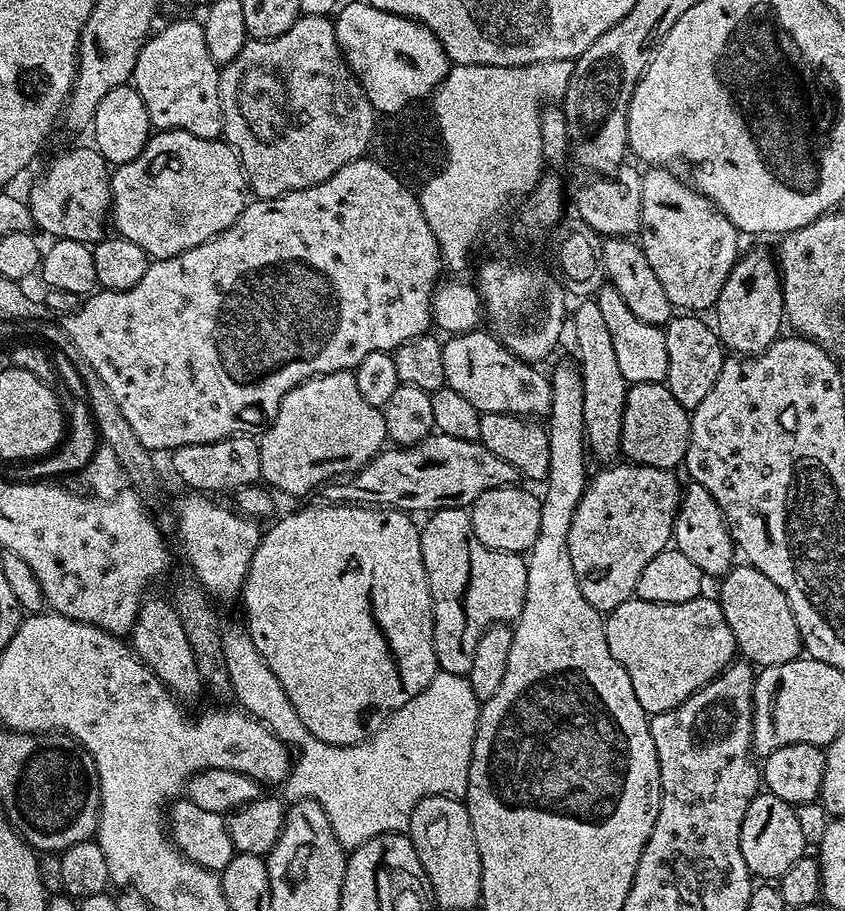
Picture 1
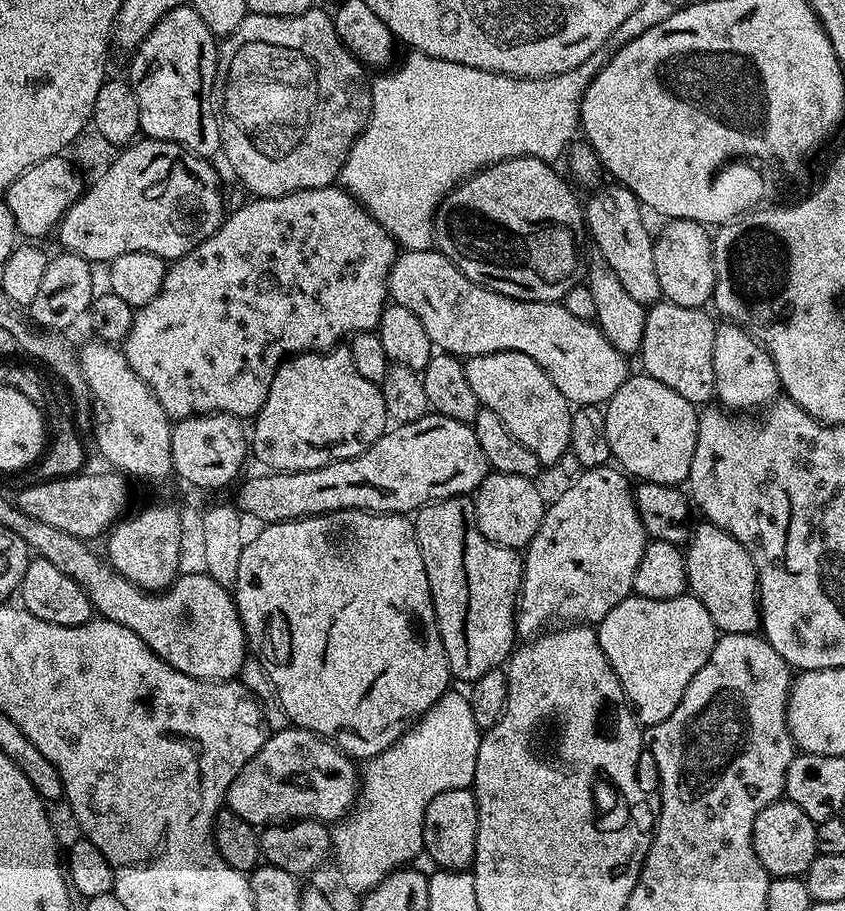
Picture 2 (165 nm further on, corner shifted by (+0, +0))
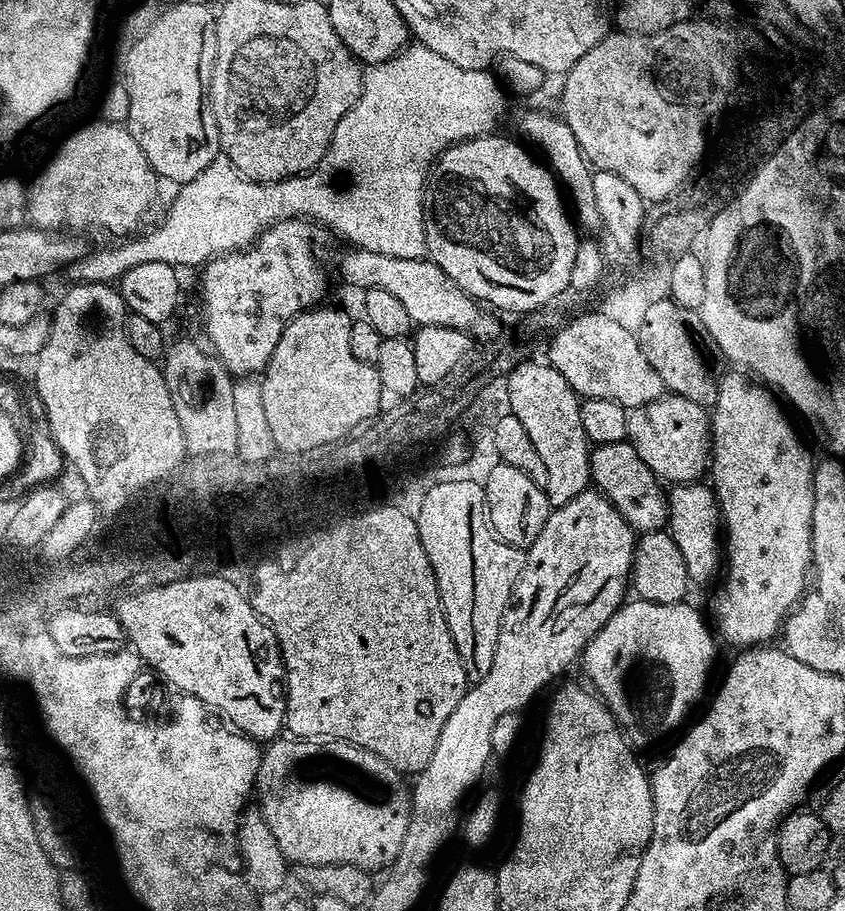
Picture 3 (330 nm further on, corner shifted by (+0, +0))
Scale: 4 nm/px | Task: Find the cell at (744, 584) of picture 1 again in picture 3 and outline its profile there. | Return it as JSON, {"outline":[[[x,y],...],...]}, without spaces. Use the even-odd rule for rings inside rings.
{"outline":[[[704,482],[677,484],[667,493],[668,523],[666,531],[672,537],[682,562],[686,564],[688,579],[693,585],[704,584],[712,575],[717,575],[722,564],[722,536],[718,531],[720,509],[716,507],[716,496]]]}

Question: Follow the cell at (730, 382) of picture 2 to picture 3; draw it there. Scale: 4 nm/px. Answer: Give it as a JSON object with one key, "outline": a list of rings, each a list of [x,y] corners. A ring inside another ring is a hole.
{"outline":[[[728,370],[719,377],[716,385],[716,401],[710,405],[710,487],[716,496],[716,507],[720,509],[719,523],[722,525],[722,576],[724,581],[720,589],[712,596],[712,616],[716,619],[714,632],[721,641],[736,646],[760,646],[772,635],[777,635],[785,614],[797,603],[801,597],[804,584],[804,572],[807,573],[808,563],[812,560],[812,487],[811,487],[811,462],[808,462],[808,452],[800,441],[798,433],[792,429],[788,421],[789,413],[780,409],[781,401],[763,383],[749,378],[743,371]]]}

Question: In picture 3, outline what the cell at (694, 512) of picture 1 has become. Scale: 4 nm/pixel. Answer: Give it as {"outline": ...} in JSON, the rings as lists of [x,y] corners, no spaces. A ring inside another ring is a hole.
{"outline":[[[619,442],[614,444],[598,444],[591,449],[588,457],[588,475],[595,491],[602,493],[606,499],[622,514],[622,518],[632,527],[633,533],[643,534],[646,532],[659,532],[668,523],[668,504],[666,501],[666,492],[661,481],[656,479],[656,475],[648,469],[638,458],[632,444]]]}

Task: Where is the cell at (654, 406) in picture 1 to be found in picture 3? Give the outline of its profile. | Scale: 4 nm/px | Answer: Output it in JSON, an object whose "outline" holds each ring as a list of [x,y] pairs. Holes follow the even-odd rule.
{"outline":[[[665,394],[654,402],[631,409],[627,413],[625,430],[627,443],[632,444],[638,458],[642,458],[642,462],[656,475],[657,480],[669,480],[669,485],[675,486],[699,481],[703,472],[705,475],[710,464],[710,416],[705,405],[690,402],[690,398]]]}

